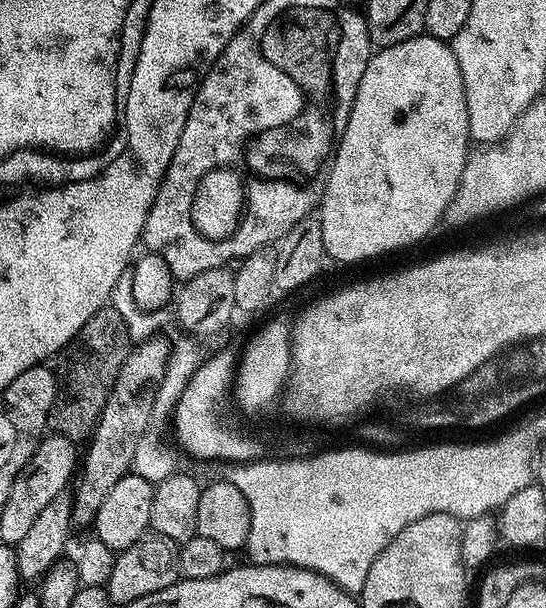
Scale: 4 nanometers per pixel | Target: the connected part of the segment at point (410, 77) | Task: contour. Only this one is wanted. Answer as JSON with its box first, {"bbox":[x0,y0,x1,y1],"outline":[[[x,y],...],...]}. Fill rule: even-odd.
{"bbox":[318,36,470,262],"outline":[[[417,36],[402,44],[394,44],[377,49],[372,59],[366,64],[366,72],[362,72],[362,80],[358,84],[358,92],[354,96],[354,104],[350,108],[350,116],[346,128],[336,143],[336,152],[332,156],[332,165],[328,167],[328,183],[324,185],[324,197],[320,199],[318,217],[322,224],[322,240],[326,254],[343,262],[364,262],[374,260],[378,252],[388,247],[411,244],[414,240],[422,240],[431,235],[441,225],[447,215],[448,206],[456,194],[458,184],[462,180],[464,165],[470,157],[470,139],[468,136],[468,113],[466,112],[466,92],[462,84],[462,72],[458,68],[458,60],[454,56],[451,45],[427,36]]]}

